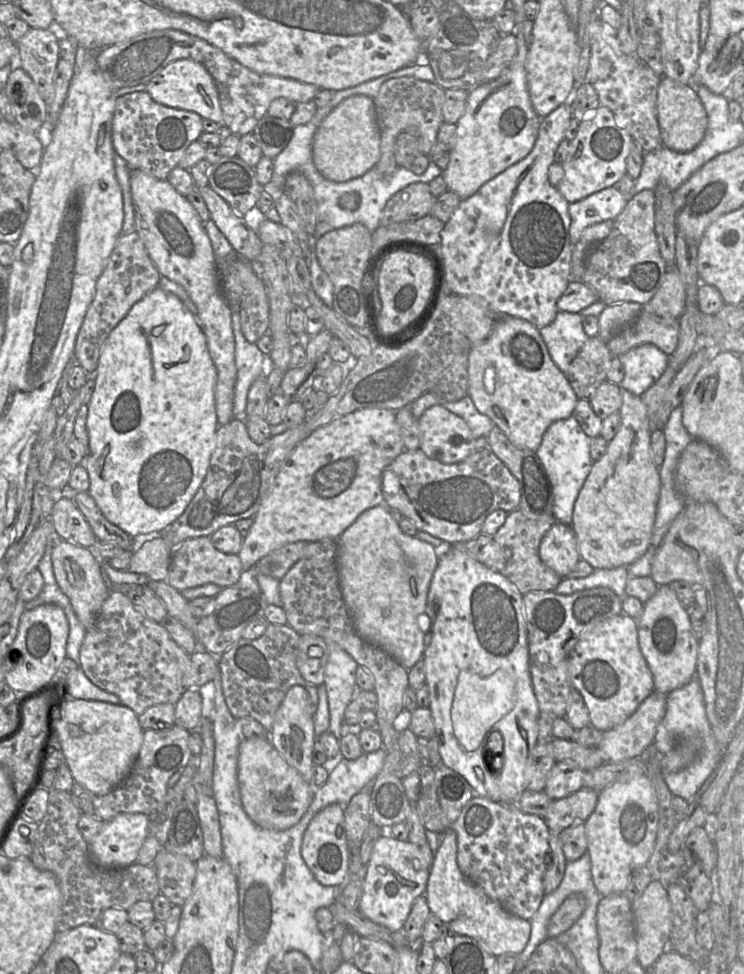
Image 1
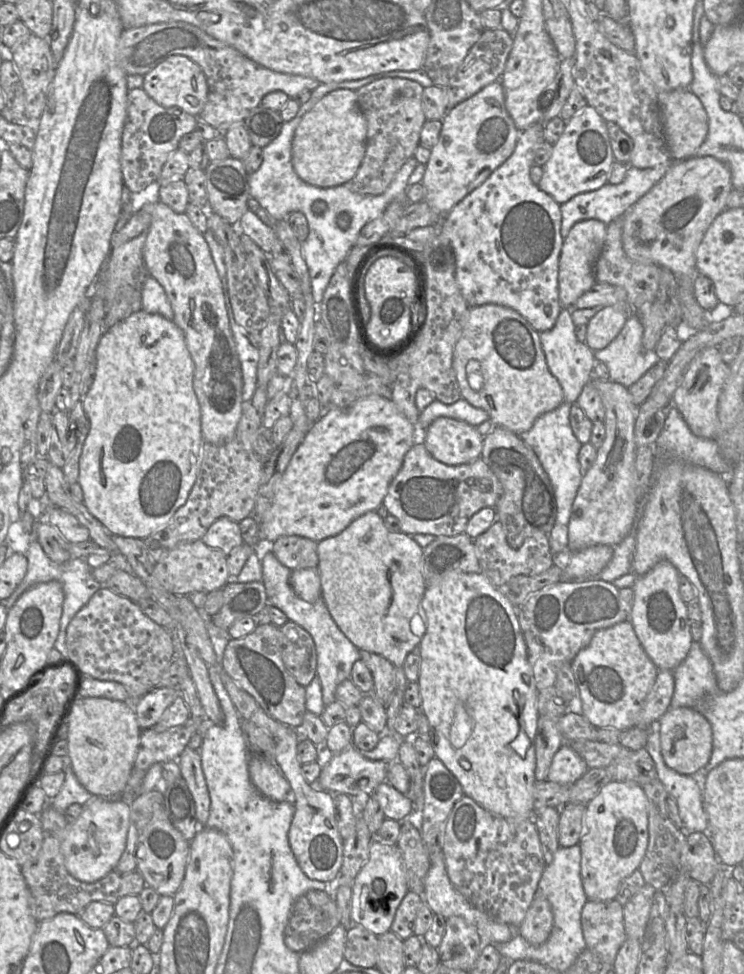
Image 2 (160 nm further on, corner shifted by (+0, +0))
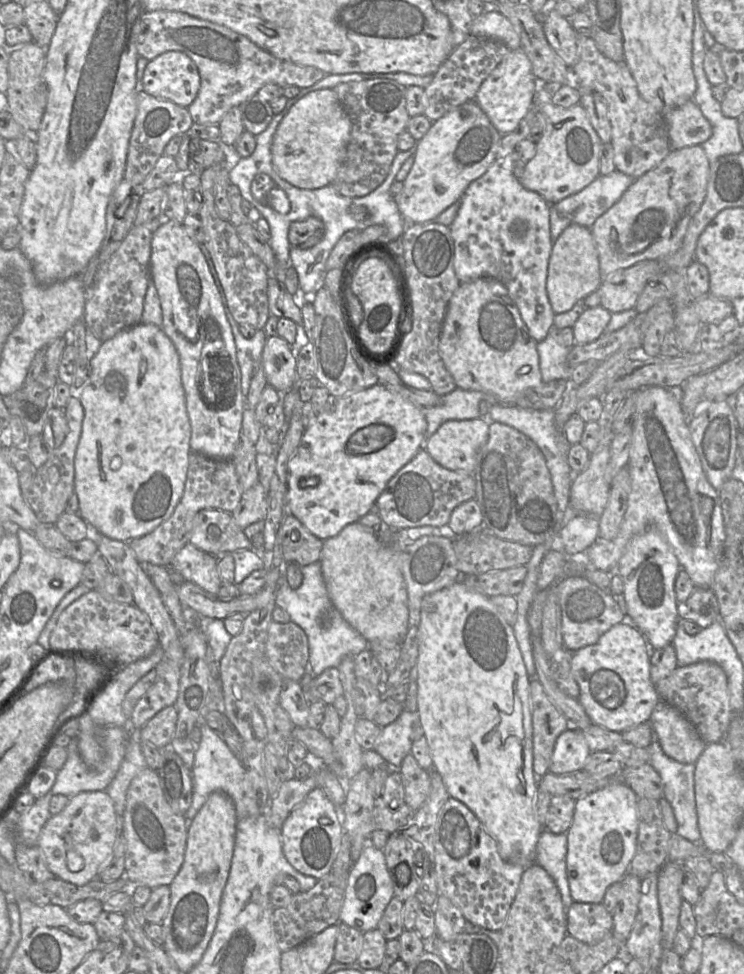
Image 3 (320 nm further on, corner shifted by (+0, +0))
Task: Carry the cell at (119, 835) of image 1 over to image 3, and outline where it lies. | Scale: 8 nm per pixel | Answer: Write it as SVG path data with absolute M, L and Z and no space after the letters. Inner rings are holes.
M91 791L71 797L63 811L48 819L38 836L37 846L55 877L84 886L110 862L116 839L117 816L112 799L105 791Z

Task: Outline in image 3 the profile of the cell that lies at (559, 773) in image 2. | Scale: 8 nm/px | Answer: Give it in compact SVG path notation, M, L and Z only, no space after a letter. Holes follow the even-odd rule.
M570 726L557 739L549 772L568 774L584 770L591 750L581 730Z

